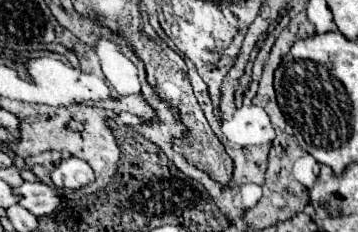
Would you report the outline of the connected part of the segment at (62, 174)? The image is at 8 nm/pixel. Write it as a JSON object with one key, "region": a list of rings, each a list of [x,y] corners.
{"region":[[[68,157],[54,165],[52,181],[60,189],[80,189],[94,181],[94,171],[86,161],[78,157]]]}

